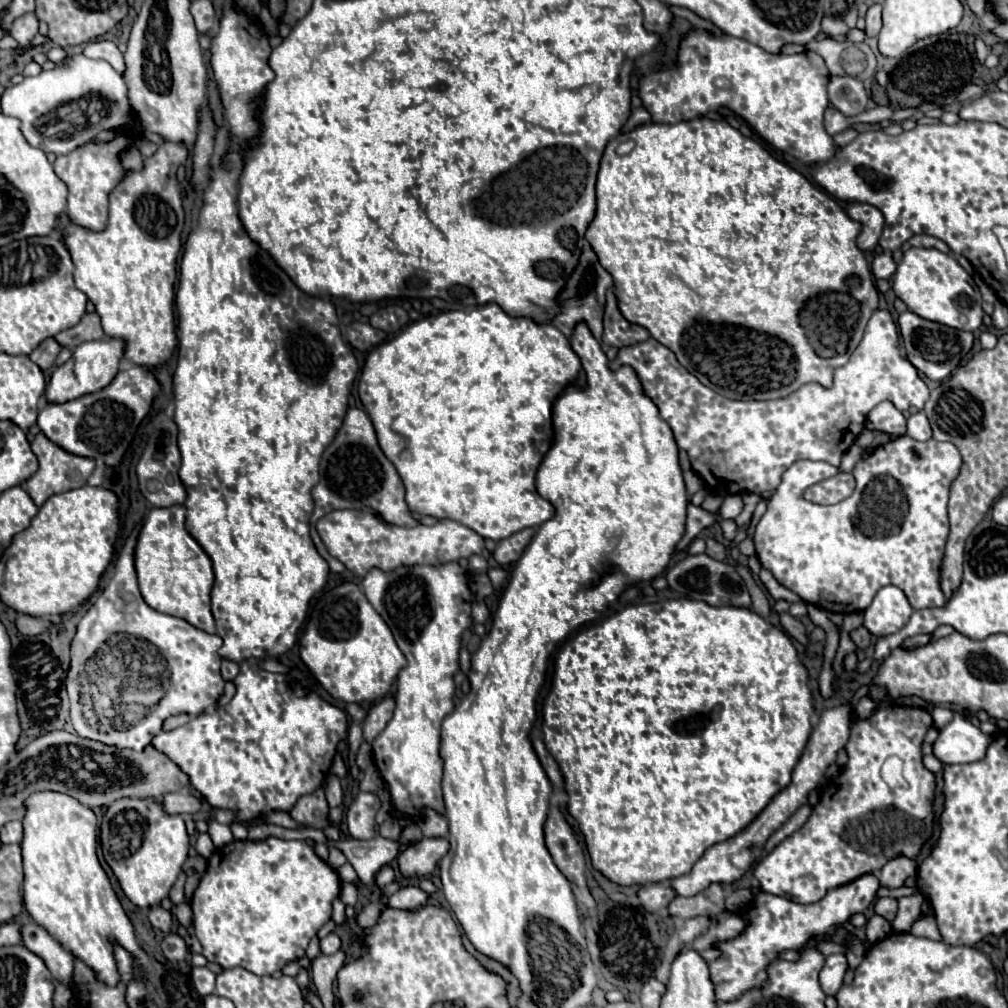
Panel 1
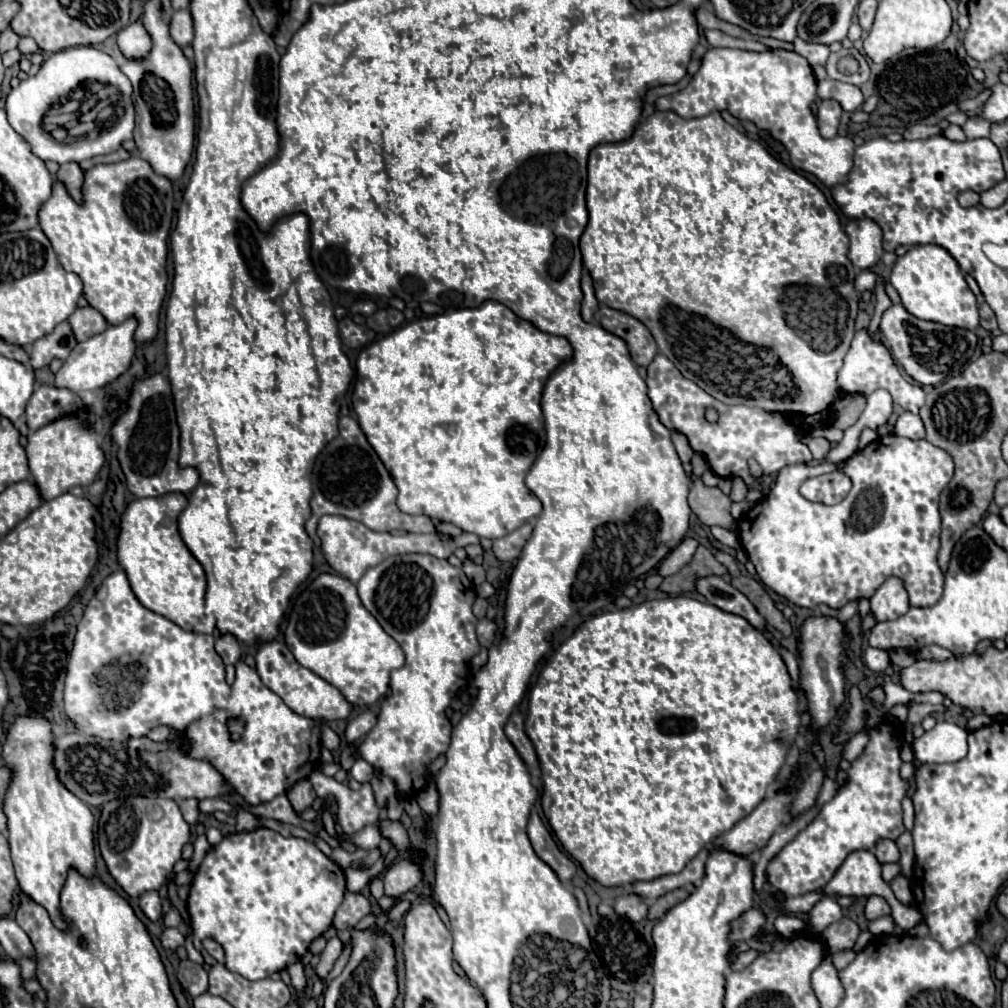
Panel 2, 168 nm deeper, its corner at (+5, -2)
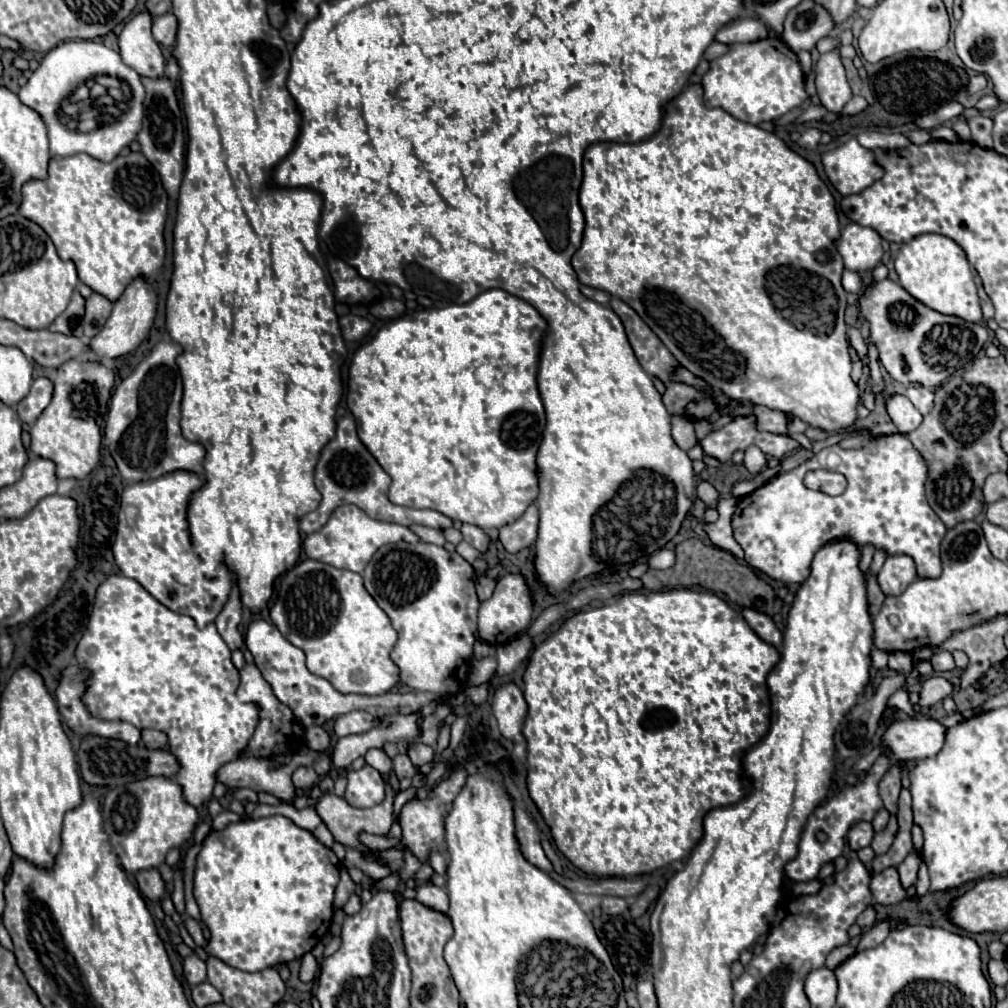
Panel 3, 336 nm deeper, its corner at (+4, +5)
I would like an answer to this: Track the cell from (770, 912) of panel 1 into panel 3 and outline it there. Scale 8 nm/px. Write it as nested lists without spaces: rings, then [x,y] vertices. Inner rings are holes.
[[[863,821],[863,823],[855,823],[853,827],[851,827],[851,831],[849,831],[849,847],[853,849],[853,851],[857,851],[857,849],[861,849],[861,847],[867,847],[867,845],[871,845],[871,841],[873,841],[873,827],[871,827],[871,823],[869,821]]]

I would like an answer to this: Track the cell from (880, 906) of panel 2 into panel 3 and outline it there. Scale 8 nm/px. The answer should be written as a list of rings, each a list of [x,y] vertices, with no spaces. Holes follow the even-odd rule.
[[[887,867],[881,873],[873,875],[871,893],[873,893],[875,903],[879,903],[879,905],[899,903],[905,897],[905,889],[903,889],[903,885],[899,881],[897,869],[895,867]]]

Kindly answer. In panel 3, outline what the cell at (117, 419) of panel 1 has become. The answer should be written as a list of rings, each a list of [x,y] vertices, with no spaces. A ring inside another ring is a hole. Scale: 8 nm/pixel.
[[[37,377],[31,385],[29,395],[23,401],[19,401],[19,405],[17,405],[19,419],[27,425],[33,425],[37,421],[37,417],[41,415],[41,411],[49,405],[51,395],[53,395],[53,383],[45,377]]]

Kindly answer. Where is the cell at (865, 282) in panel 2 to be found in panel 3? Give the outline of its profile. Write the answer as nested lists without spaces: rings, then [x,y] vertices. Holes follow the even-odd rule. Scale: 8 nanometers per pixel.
[[[843,271],[841,283],[843,283],[843,289],[845,289],[847,293],[859,293],[859,289],[863,287],[859,273],[853,273],[853,271]]]

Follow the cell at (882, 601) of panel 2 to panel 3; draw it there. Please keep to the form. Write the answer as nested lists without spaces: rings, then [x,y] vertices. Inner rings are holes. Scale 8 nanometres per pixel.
[[[887,555],[879,571],[879,585],[885,595],[901,595],[915,577],[915,561],[909,555]]]

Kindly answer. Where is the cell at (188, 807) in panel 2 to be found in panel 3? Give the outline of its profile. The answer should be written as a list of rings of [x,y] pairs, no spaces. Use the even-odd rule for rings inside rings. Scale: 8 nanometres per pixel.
[[[111,575],[97,591],[97,597],[95,597],[95,607],[93,607],[93,613],[89,617],[89,625],[87,625],[87,631],[83,633],[79,645],[77,645],[77,651],[75,651],[75,659],[81,667],[87,667],[91,671],[91,681],[89,681],[89,687],[87,687],[87,693],[85,693],[85,705],[87,709],[103,719],[103,721],[127,721],[131,725],[135,725],[137,729],[145,729],[145,727],[151,727],[151,729],[159,729],[163,733],[167,733],[169,737],[169,749],[171,753],[177,757],[177,763],[179,763],[179,771],[175,775],[177,783],[183,787],[183,793],[185,793],[185,799],[187,803],[195,805],[195,807],[201,807],[203,803],[207,803],[211,799],[211,791],[213,791],[213,785],[217,781],[217,771],[219,767],[223,767],[225,763],[229,761],[235,761],[239,759],[245,749],[247,749],[247,743],[251,739],[251,735],[255,733],[255,727],[259,725],[259,707],[255,707],[255,703],[239,703],[237,699],[237,687],[241,683],[239,679],[239,671],[235,669],[235,665],[231,663],[231,649],[227,647],[227,643],[221,639],[221,635],[217,633],[215,629],[215,623],[207,625],[205,629],[197,629],[195,621],[187,615],[181,615],[181,613],[175,613],[171,609],[167,609],[165,605],[161,605],[157,599],[153,599],[135,579],[129,579],[129,577],[123,577],[123,575]]]

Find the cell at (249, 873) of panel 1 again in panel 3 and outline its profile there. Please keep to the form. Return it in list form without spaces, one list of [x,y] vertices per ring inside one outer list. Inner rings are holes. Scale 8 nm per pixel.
[[[271,815],[271,817],[261,817],[261,819],[243,819],[237,823],[229,823],[221,831],[211,831],[205,837],[205,841],[201,843],[201,849],[195,857],[195,871],[193,871],[193,895],[195,895],[195,901],[197,901],[199,911],[201,911],[201,921],[205,923],[205,927],[211,935],[211,939],[207,941],[207,947],[205,947],[207,953],[223,959],[227,965],[241,969],[241,971],[261,971],[261,969],[283,965],[283,963],[289,963],[293,959],[303,957],[329,931],[329,921],[327,923],[323,921],[323,911],[331,909],[331,919],[333,919],[333,895],[335,895],[337,881],[339,881],[339,859],[337,859],[337,855],[329,847],[325,847],[319,839],[315,839],[315,835],[311,831],[297,827],[291,819],[287,819],[283,815]]]

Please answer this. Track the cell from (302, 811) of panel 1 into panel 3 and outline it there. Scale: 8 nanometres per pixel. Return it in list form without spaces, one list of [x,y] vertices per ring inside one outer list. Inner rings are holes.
[[[299,765],[299,767],[293,771],[293,783],[295,783],[299,789],[311,789],[311,787],[317,783],[317,773],[313,771],[313,767]]]

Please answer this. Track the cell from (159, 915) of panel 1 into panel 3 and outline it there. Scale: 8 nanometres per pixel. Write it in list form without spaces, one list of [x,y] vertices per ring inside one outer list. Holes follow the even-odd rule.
[[[157,869],[137,871],[137,873],[135,873],[135,881],[137,881],[139,891],[141,891],[147,899],[151,899],[153,903],[157,903],[159,897],[163,895],[163,891],[165,891],[163,879],[161,879],[161,875],[159,875]]]

